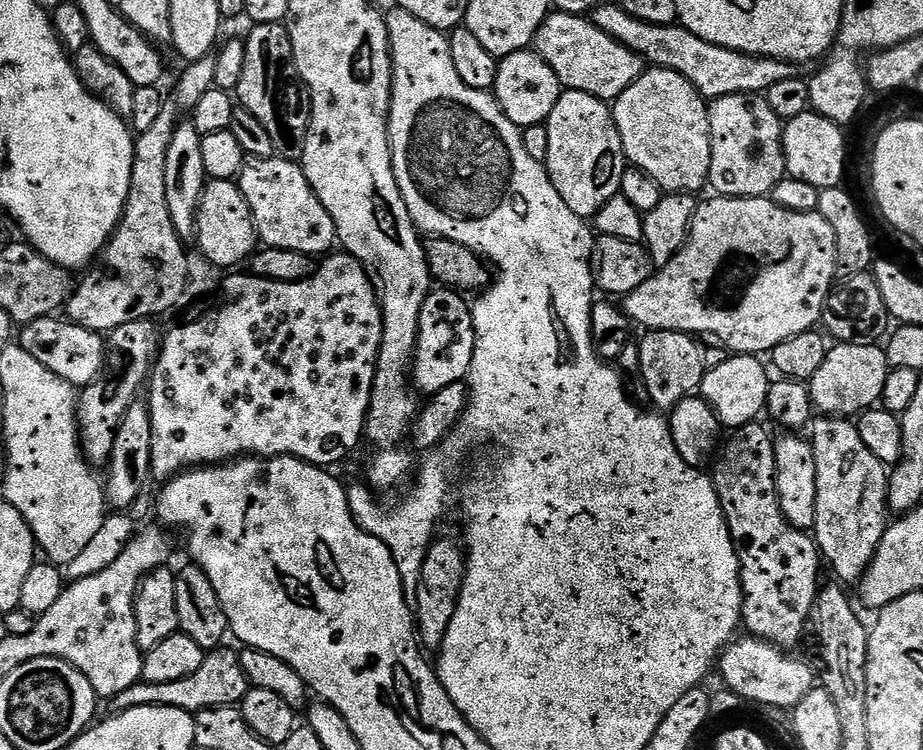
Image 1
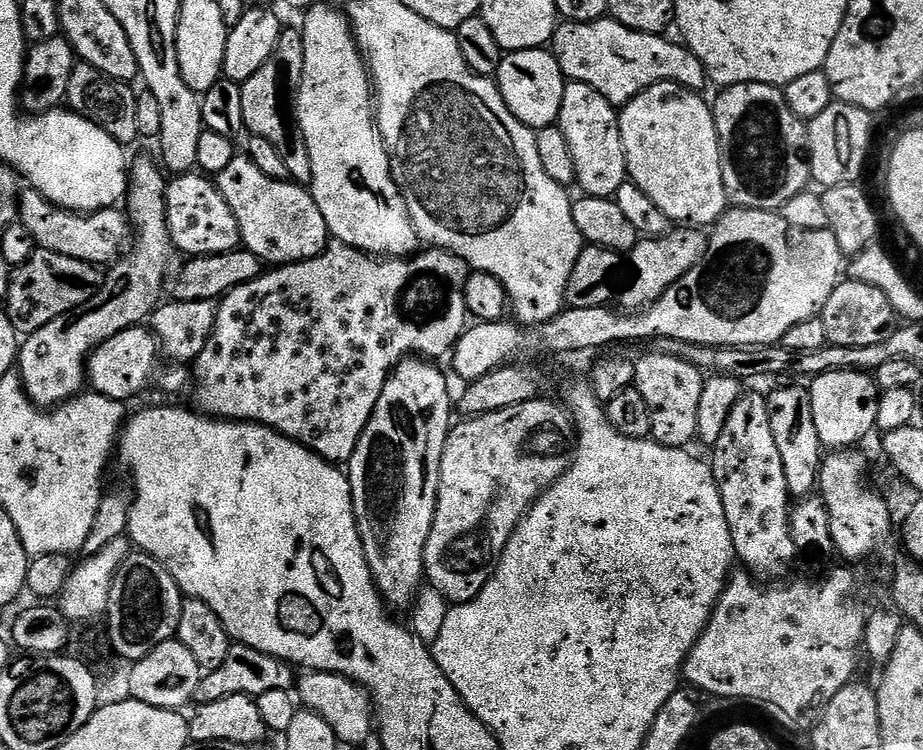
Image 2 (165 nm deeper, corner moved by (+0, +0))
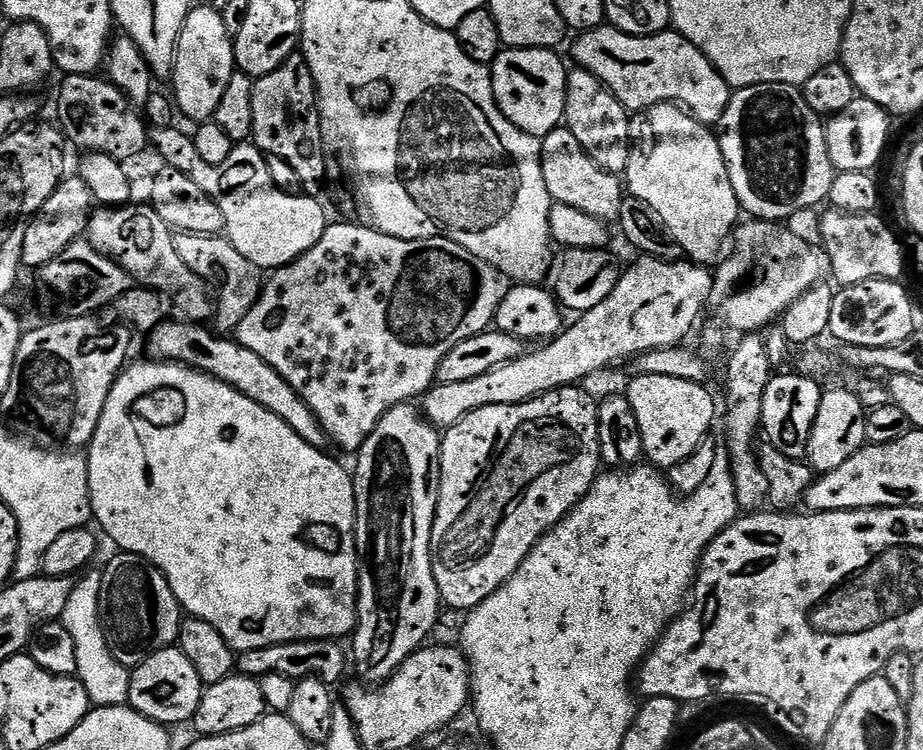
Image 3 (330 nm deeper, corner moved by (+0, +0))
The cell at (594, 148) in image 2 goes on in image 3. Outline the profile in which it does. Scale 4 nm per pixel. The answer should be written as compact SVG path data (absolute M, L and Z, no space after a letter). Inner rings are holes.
M576 66L568 73L566 106L563 123L578 138L582 150L602 166L602 170L624 174L628 171L628 153L630 151L630 113L614 98L602 81L585 68Z

